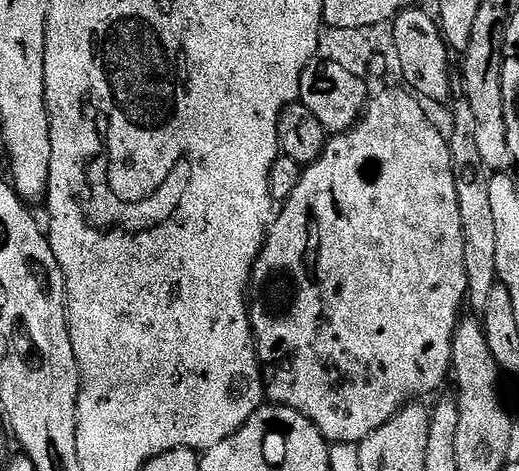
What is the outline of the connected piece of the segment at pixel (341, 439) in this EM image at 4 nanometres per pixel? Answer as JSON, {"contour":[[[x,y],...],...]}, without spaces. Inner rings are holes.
{"contour":[[[401,86],[400,88],[389,88],[386,92],[379,93],[378,96],[376,93],[376,95],[370,99],[355,127],[348,132],[336,133],[336,135],[326,143],[321,157],[302,171],[299,186],[295,186],[291,198],[284,200],[280,205],[279,211],[272,217],[269,230],[265,234],[265,242],[261,246],[261,252],[257,256],[257,261],[253,264],[251,299],[248,301],[249,321],[253,327],[253,343],[257,345],[257,359],[260,360],[263,365],[263,380],[268,399],[272,401],[272,403],[283,405],[285,408],[290,408],[296,412],[302,412],[304,416],[325,435],[325,439],[329,441],[330,445],[360,445],[361,441],[366,440],[371,434],[375,434],[375,430],[379,430],[379,426],[383,426],[387,423],[400,408],[405,407],[407,404],[420,401],[422,398],[425,398],[421,396],[427,395],[428,392],[435,391],[444,380],[447,380],[451,372],[451,342],[455,334],[457,321],[460,320],[463,315],[461,304],[463,308],[468,294],[467,270],[464,269],[464,262],[466,260],[465,231],[463,230],[463,222],[459,218],[459,194],[455,194],[455,174],[451,170],[451,150],[449,149],[448,139],[444,131],[441,133],[440,130],[429,121],[429,116],[425,113],[423,105],[425,104],[422,103],[412,91],[406,90]]]}

